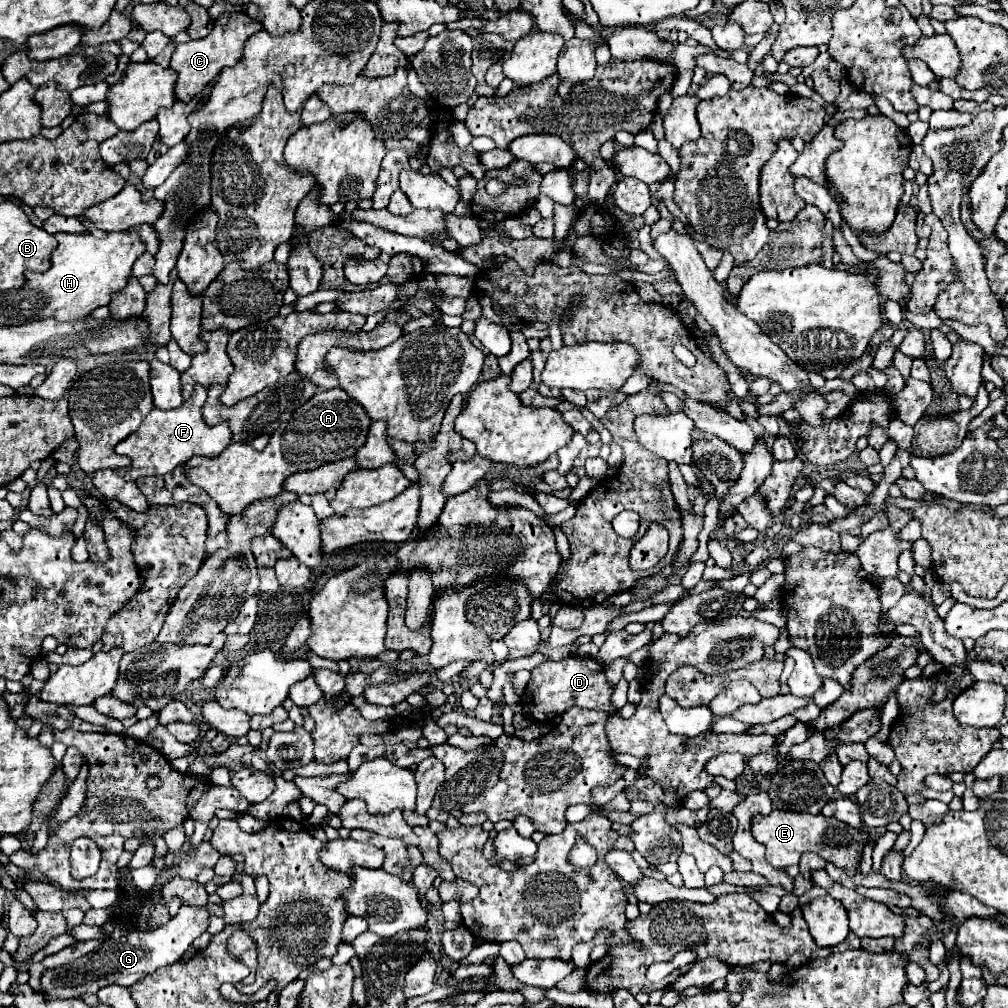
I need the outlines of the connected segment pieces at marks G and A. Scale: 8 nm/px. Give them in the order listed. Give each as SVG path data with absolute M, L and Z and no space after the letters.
M184 903L176 913L176 917L172 917L160 929L130 931L120 939L106 939L102 941L100 949L76 959L74 963L48 969L42 977L42 993L48 997L70 999L70 997L80 997L82 993L96 993L100 987L114 983L122 987L132 987L144 975L182 959L182 955L192 945L192 941L208 929L208 921L210 921L208 907L190 907L188 903Z
M340 387L318 391L302 407L292 413L290 421L284 421L270 437L264 451L256 451L248 443L232 443L216 457L196 457L186 463L188 479L202 487L228 517L242 513L248 503L258 499L274 499L282 493L286 477L312 471L324 463L354 457L364 445L372 419L366 409L348 397Z

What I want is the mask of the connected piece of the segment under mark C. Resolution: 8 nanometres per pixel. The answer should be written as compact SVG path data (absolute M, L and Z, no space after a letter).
M226 11L216 19L214 29L208 37L188 43L178 43L170 61L170 67L178 73L178 79L174 83L176 99L188 103L192 97L196 97L208 83L212 83L220 75L222 67L232 65L242 57L244 41L258 31L262 31L260 23L250 19L244 11Z

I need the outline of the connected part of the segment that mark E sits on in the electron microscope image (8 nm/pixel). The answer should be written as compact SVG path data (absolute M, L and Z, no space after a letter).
M774 809L770 815L754 815L752 819L752 837L766 847L766 861L772 867L790 867L798 865L800 855L812 851L822 859L834 863L836 867L844 869L848 875L854 875L860 863L860 851L870 841L868 831L856 831L850 825L834 817L824 817L822 813L792 813Z

